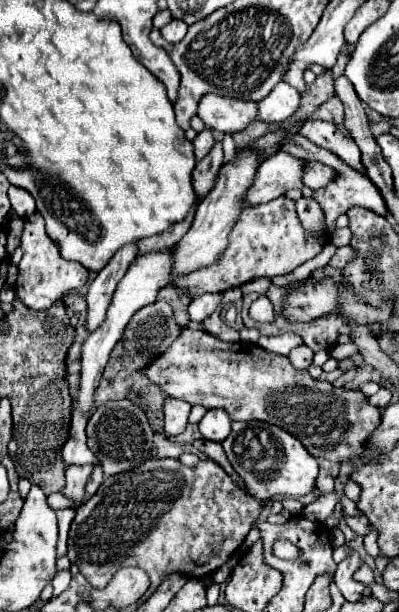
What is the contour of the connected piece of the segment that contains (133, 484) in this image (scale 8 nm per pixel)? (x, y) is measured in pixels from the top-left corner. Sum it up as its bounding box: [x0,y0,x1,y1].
[67,458,263,594]

